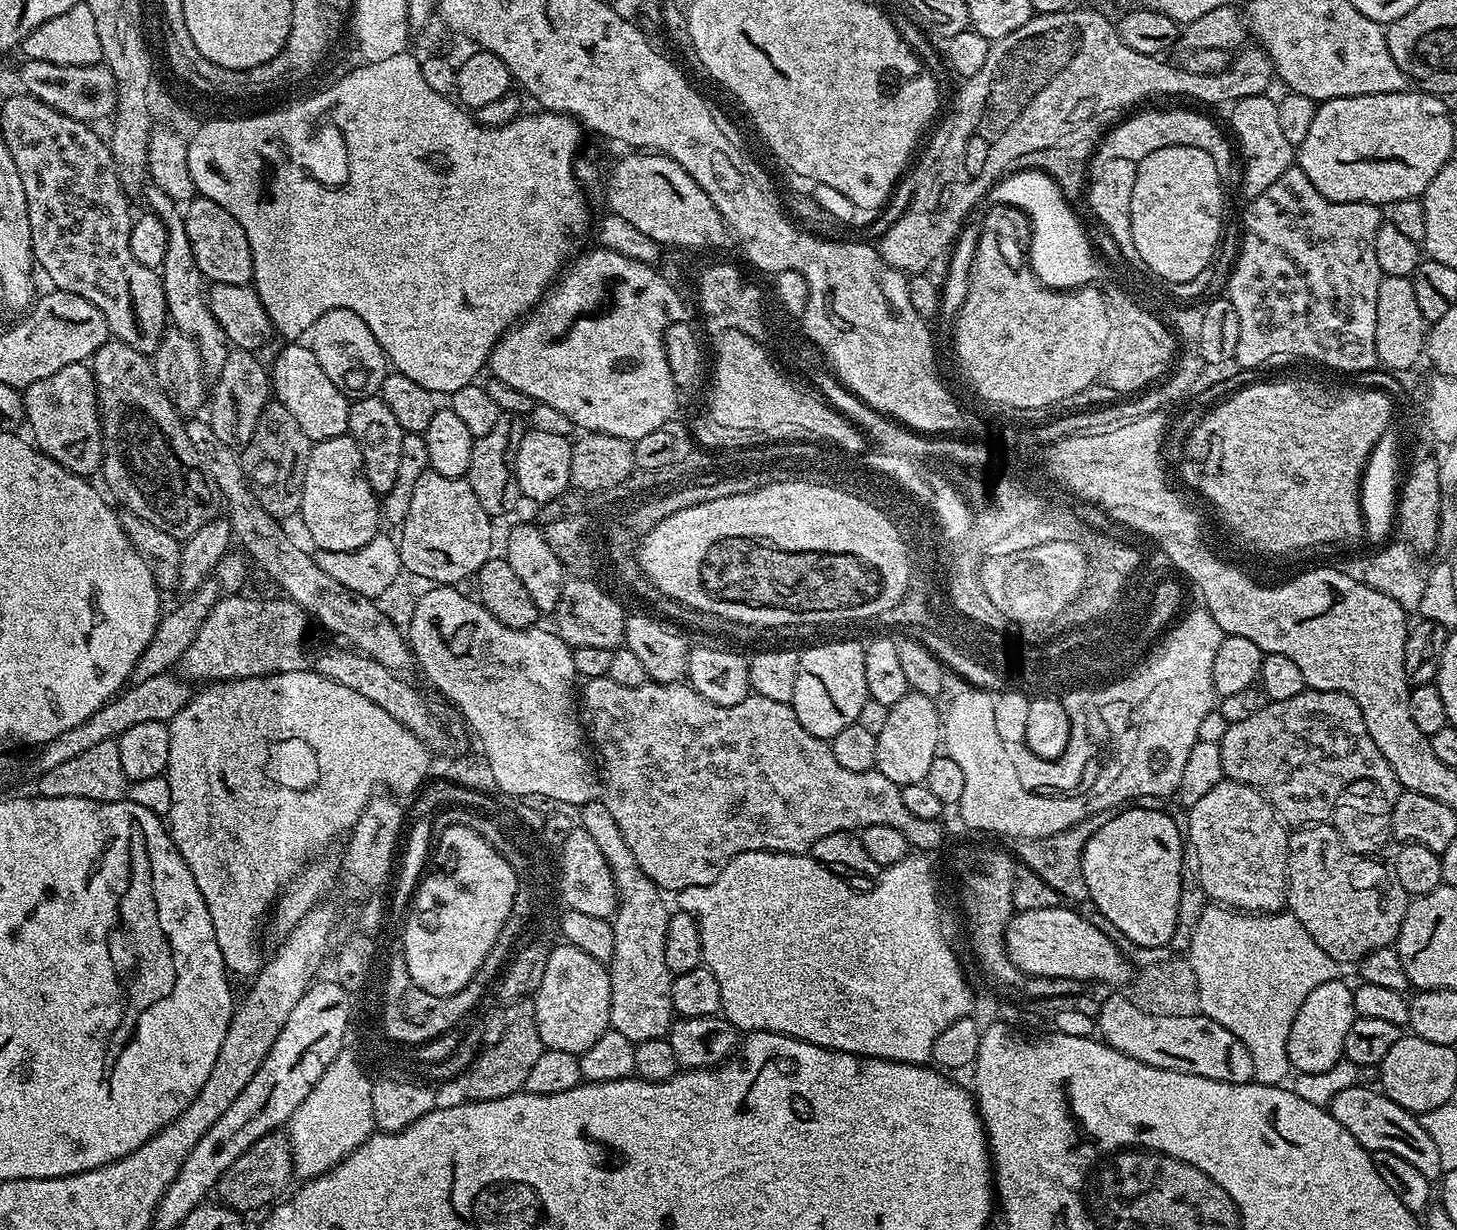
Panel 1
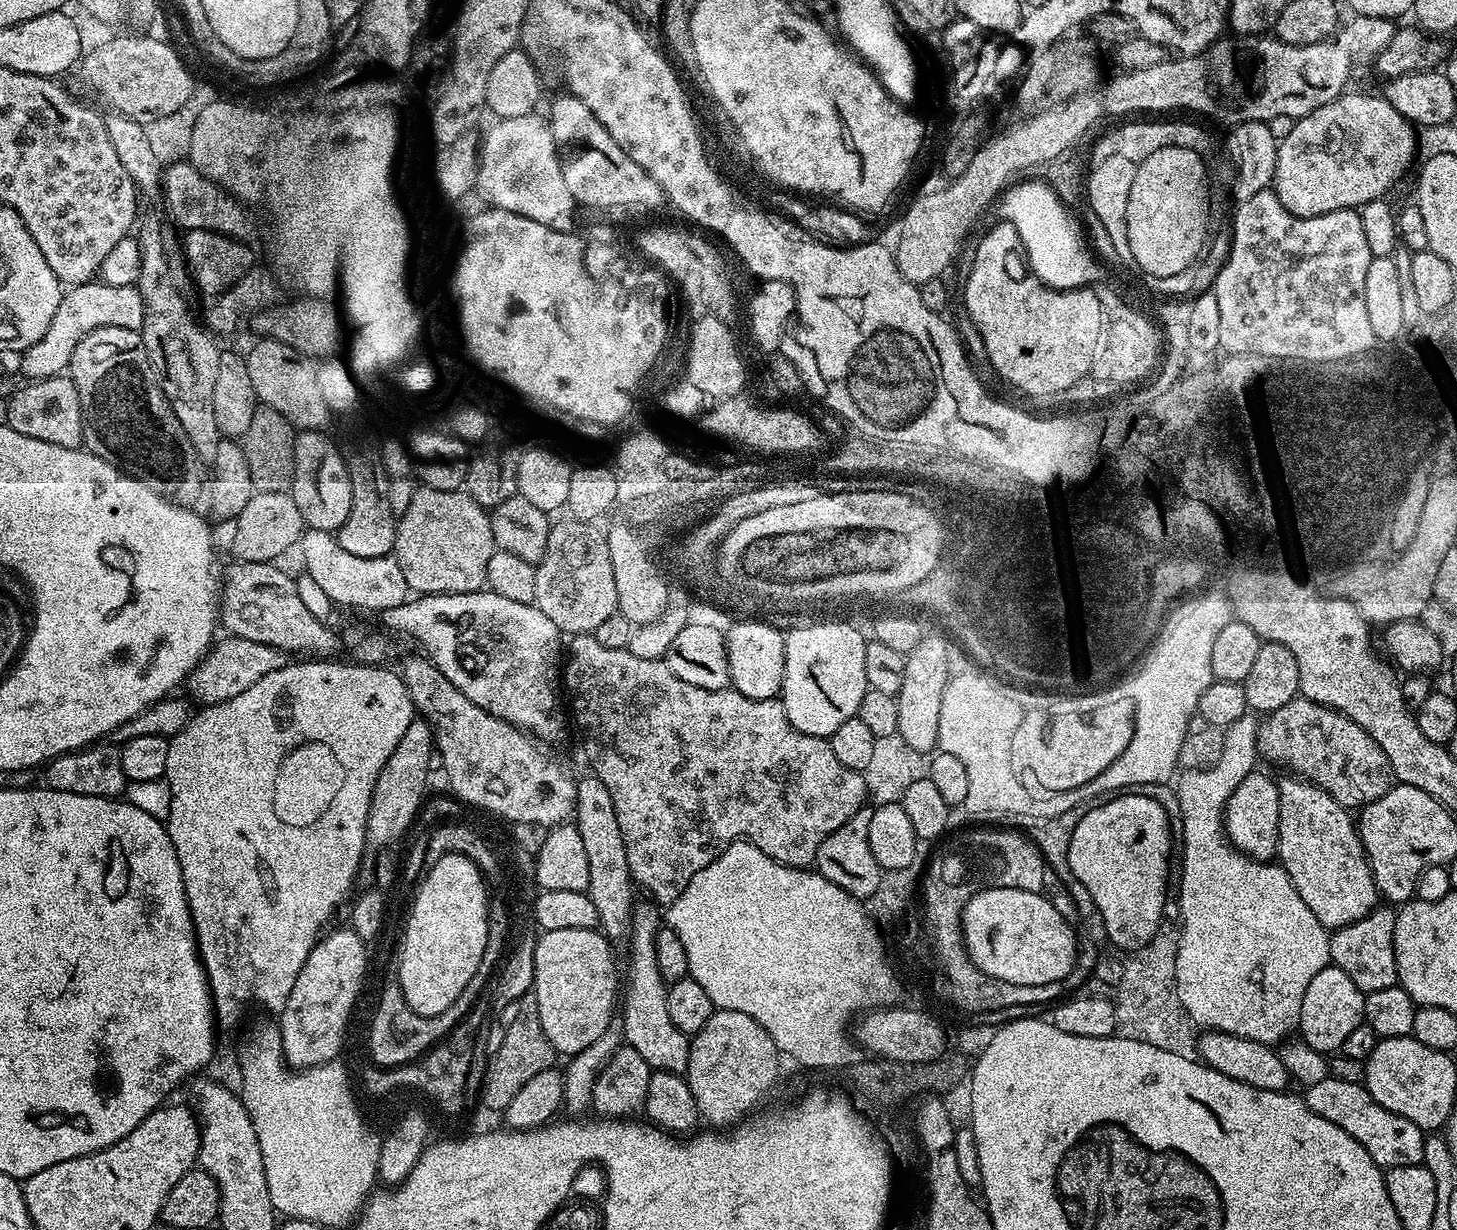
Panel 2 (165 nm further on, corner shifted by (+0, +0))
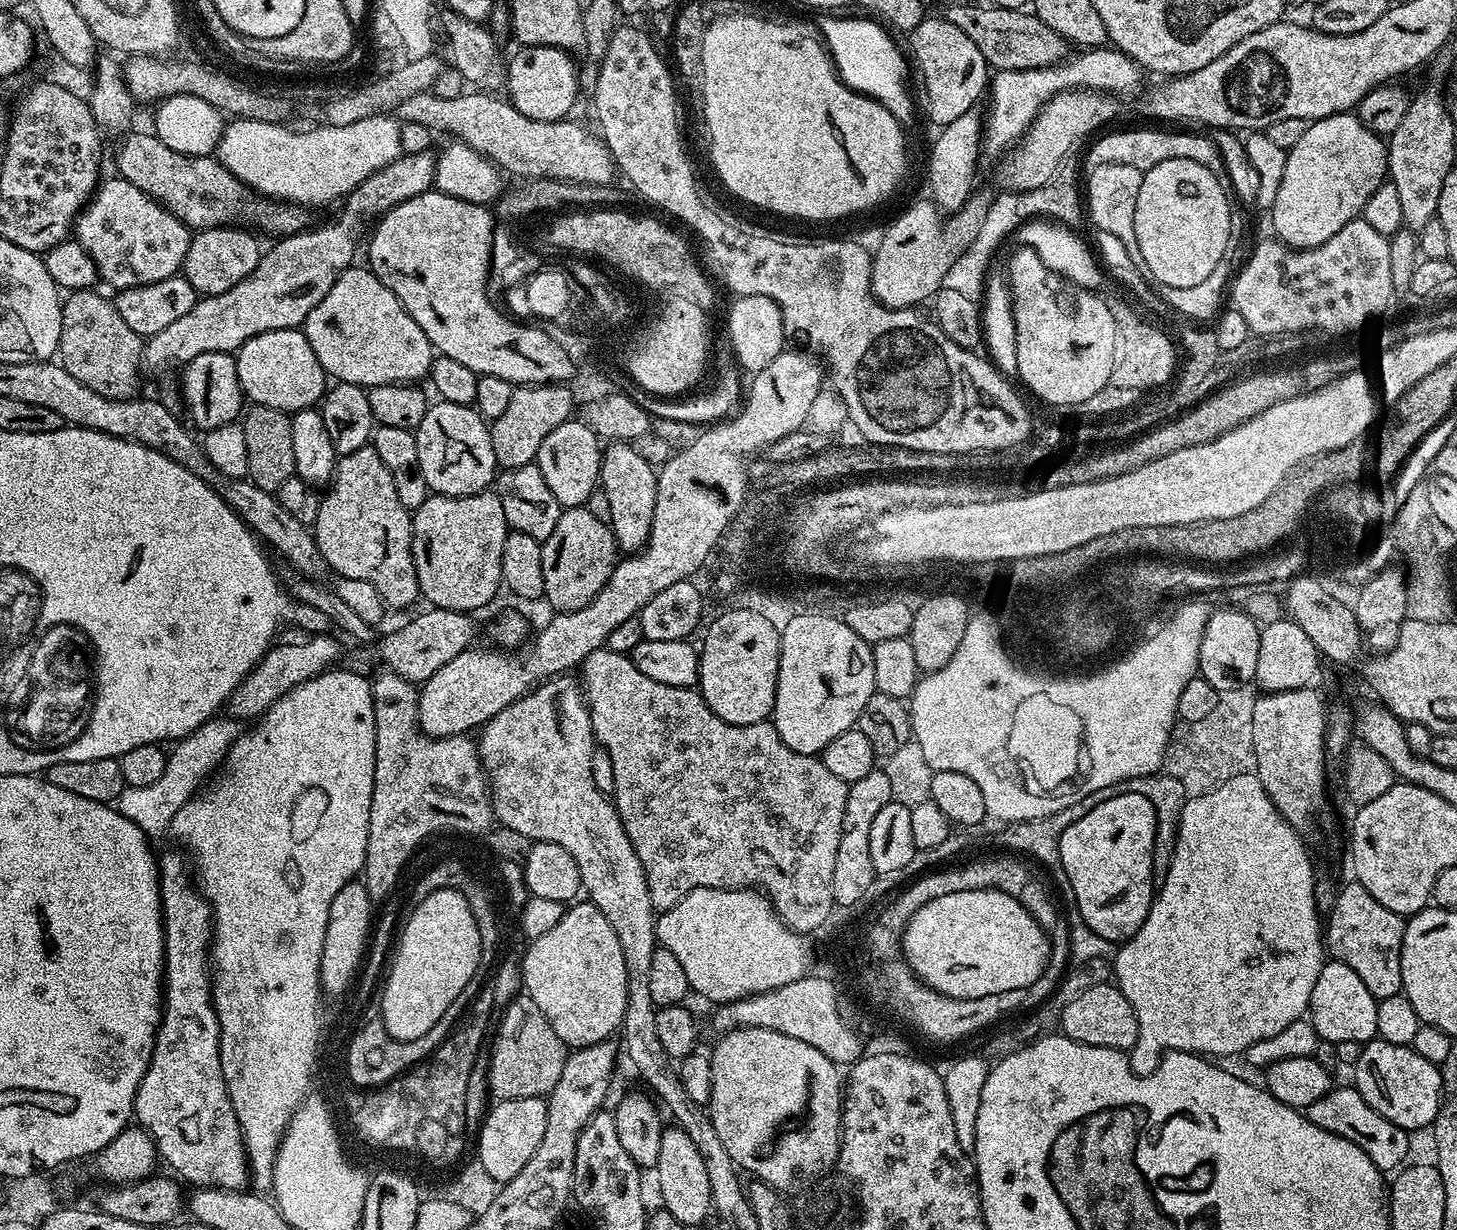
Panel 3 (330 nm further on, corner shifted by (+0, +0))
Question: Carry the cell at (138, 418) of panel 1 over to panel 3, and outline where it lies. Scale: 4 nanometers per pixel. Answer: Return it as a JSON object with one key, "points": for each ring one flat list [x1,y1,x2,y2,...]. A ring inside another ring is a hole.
{"points":[[90,288,67,293,60,310,62,334,58,363,90,390,108,399,129,400,141,391,140,372,145,341,126,326,115,303,98,293]]}

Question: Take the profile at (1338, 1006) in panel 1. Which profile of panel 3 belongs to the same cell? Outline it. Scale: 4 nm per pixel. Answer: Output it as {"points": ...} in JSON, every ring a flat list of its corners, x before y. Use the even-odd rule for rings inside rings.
{"points":[[1329,959,1318,974,1318,982,1314,982,1314,990,1310,994,1307,1015,1321,1041,1333,1046,1338,1042,1358,1042,1365,1045,1377,1039,1378,1010,1376,997,1366,990,1362,978,1350,970,1342,962]]}

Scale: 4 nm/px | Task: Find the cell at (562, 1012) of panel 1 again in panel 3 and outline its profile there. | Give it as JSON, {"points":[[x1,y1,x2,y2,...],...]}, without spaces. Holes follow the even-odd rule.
{"points":[[576,902,565,911,562,922,542,938,531,941,522,956,522,984,526,995,538,1002,538,1010,546,1014,554,1034,562,1038,569,1049,585,1048,617,1035,628,1001,628,971,618,934,606,918,590,902]]}

